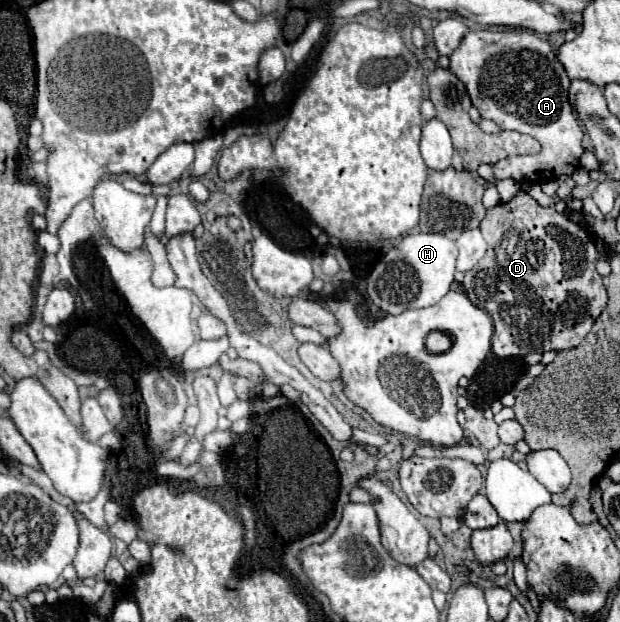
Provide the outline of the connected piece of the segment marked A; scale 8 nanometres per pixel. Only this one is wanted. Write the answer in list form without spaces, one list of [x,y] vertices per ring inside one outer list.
[[[521,29],[517,31],[469,31],[461,45],[451,55],[449,69],[465,83],[467,93],[473,105],[479,109],[481,117],[493,119],[501,129],[527,133],[541,143],[541,151],[537,155],[515,155],[499,159],[495,167],[495,179],[515,179],[519,183],[543,183],[549,179],[559,179],[561,175],[573,175],[579,165],[581,155],[587,151],[583,147],[583,129],[577,123],[573,109],[569,105],[569,77],[559,63],[551,45],[533,31]]]

